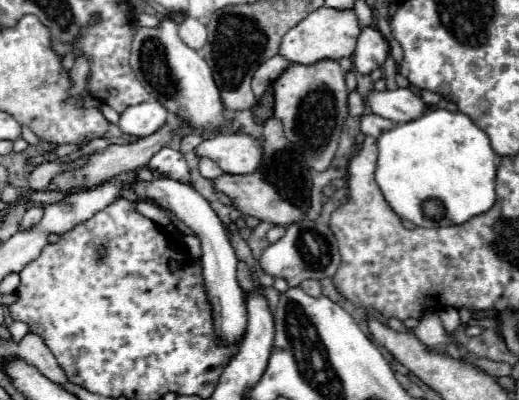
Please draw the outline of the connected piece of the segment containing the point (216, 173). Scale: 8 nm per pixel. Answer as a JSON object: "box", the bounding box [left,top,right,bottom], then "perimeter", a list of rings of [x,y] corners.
{"box":[199,158,223,180],"perimeter":[[[201,158],[199,160],[199,172],[201,172],[201,176],[205,176],[209,180],[215,180],[223,174],[223,170],[211,158]]]}

